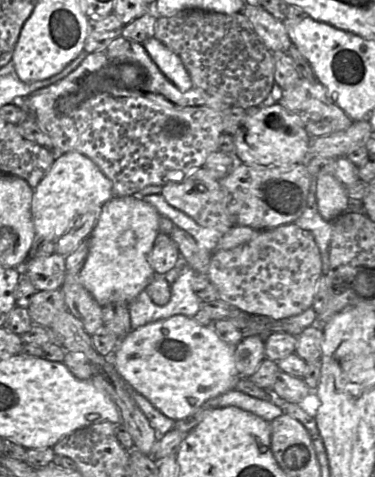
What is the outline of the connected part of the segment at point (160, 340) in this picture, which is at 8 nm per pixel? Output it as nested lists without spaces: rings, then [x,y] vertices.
[[[175,315],[132,330],[112,353],[112,361],[132,390],[177,421],[209,399],[234,390],[241,378],[235,364],[235,347],[220,340],[212,327]]]

